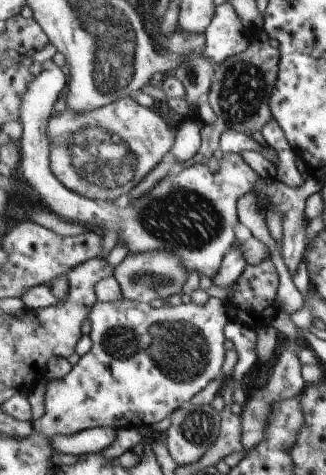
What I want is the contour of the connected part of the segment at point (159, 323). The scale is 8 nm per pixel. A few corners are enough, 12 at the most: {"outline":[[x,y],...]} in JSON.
{"outline":[[125,300],[47,383],[52,438],[157,427],[223,373],[226,301]]}

